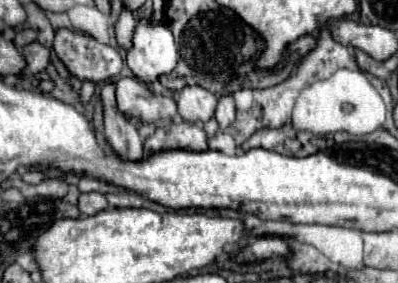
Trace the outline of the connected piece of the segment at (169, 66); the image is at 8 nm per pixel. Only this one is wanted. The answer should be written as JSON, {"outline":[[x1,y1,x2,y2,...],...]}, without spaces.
{"outline":[[140,17,136,21,136,29,132,35,132,47,128,49,128,67,142,81,156,81,160,75,174,71,178,61,178,49,174,43,174,35,166,29,164,21,154,23,150,17]]}

